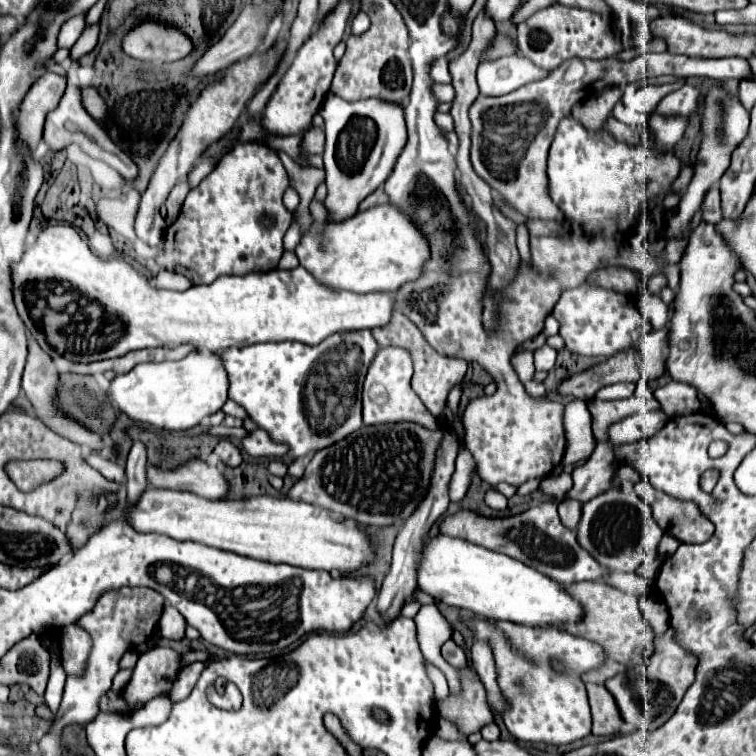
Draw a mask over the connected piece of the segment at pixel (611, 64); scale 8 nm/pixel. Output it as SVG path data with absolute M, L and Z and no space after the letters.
M639 53L631 61L619 59L569 59L559 69L551 71L545 79L527 83L513 93L501 97L477 97L469 109L469 119L473 125L471 131L471 163L477 175L487 181L503 199L513 205L519 213L531 219L553 219L561 223L557 207L549 203L545 195L547 175L545 159L549 143L553 141L557 123L571 113L571 107L591 95L597 95L599 89L607 85L633 83L659 75L677 75L677 77L711 77L715 81L723 79L749 79L753 75L747 59L725 57L725 59L701 59L689 55L665 53Z

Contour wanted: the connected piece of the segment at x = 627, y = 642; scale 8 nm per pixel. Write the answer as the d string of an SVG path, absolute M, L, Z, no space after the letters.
M575 583L569 585L569 591L589 607L589 619L585 623L577 623L577 627L561 627L573 635L581 635L585 639L593 639L605 647L605 653L609 655L605 667L601 671L589 671L581 675L583 683L597 683L605 685L607 679L613 679L615 675L639 667L647 661L647 657L653 655L655 651L655 633L649 621L643 617L639 609L639 601L635 595L627 595L607 583Z

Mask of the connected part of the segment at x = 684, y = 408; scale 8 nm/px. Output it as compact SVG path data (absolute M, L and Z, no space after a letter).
M671 381L659 389L655 389L655 397L661 403L667 417L691 415L701 409L701 399L695 387Z

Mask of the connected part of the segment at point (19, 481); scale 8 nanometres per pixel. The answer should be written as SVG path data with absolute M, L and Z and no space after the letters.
M13 461L7 465L9 477L15 481L15 485L23 491L31 491L39 483L51 479L61 471L61 465L57 461Z

